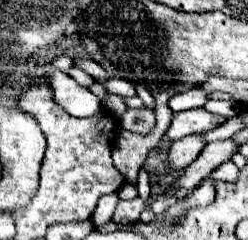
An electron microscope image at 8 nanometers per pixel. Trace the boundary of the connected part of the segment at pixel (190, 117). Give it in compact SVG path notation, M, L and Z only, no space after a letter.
M201 107L179 111L173 115L171 129L165 133L165 137L169 141L175 141L175 139L183 139L187 135L201 135L201 133L207 133L207 131L215 129L217 125L221 125L229 119L231 117L217 117L215 113L209 113Z

